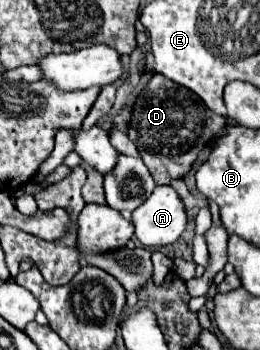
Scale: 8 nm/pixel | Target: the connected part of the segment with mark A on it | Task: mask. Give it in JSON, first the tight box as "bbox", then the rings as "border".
{"bbox":[133,187,187,249],"border":[[[155,187],[153,195],[133,211],[135,237],[145,249],[165,247],[179,239],[187,225],[187,213],[173,187]]]}

